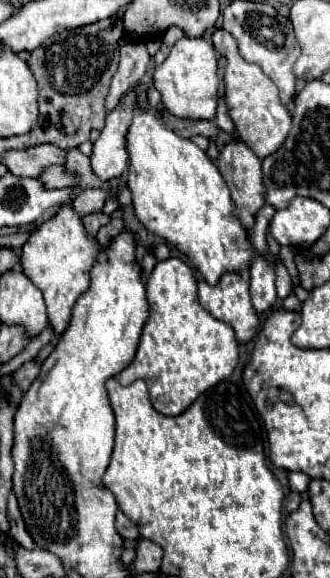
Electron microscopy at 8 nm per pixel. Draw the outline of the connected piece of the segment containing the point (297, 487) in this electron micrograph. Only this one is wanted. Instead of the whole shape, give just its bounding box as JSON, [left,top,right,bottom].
[289,473,311,493]

